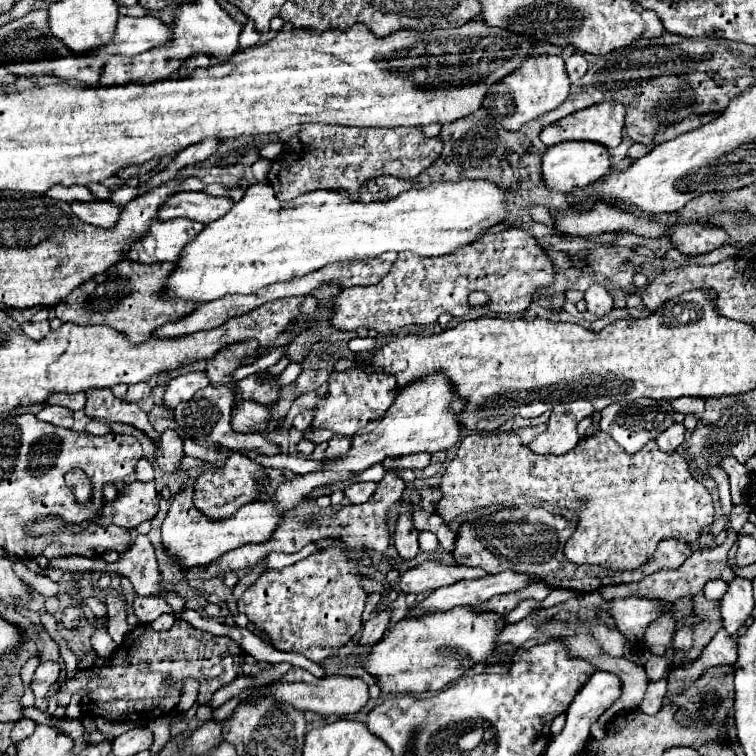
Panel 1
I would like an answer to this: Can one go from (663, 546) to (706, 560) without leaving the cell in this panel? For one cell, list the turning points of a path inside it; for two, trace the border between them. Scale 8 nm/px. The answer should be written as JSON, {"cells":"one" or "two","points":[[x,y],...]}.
{"cells":"two","points":[[654,573],[662,569],[677,569],[680,565],[682,565],[684,561],[686,561],[688,557],[690,557],[690,555],[693,553],[693,549]]}

